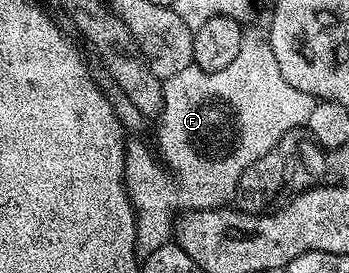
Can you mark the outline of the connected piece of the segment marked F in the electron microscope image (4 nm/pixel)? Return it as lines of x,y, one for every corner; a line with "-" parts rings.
247,29
243,33
240,56
236,56
228,68
220,68
220,72
204,72
192,64
184,68
184,72
176,72
176,76
165,79
162,91
166,97
166,162
174,169
178,183
174,183
169,172
146,151
144,143
134,140
126,143
126,191
138,215
136,245
142,256
156,252
156,248
171,241
174,223
181,210
229,207
235,201
234,193
244,171
273,150
285,134
303,129
308,116
312,116
316,101
308,92
300,92
300,88
292,88
292,84
284,80
284,72
280,72
280,64
276,64
276,52
272,52
270,36
265,29

